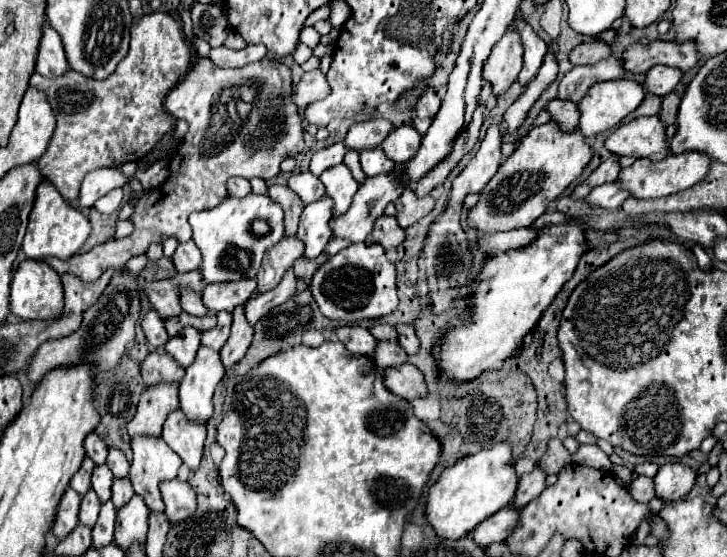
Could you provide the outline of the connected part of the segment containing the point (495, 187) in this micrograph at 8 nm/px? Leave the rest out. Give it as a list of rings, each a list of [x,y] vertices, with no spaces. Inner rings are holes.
[[[551,121],[533,127],[481,191],[479,203],[469,211],[469,223],[479,231],[511,231],[531,225],[545,213],[545,207],[553,199],[581,177],[591,159],[593,149],[587,139],[577,133],[577,129],[573,133],[561,133],[561,129],[557,129]]]

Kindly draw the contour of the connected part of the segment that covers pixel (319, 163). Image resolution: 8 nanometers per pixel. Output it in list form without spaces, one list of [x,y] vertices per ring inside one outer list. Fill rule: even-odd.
[[[335,143],[335,145],[331,145],[331,147],[325,147],[325,149],[317,151],[317,153],[313,155],[313,159],[311,159],[311,167],[309,167],[311,173],[313,173],[315,177],[319,177],[325,169],[331,169],[331,167],[343,163],[345,151],[347,151],[347,149],[345,149],[343,143]]]

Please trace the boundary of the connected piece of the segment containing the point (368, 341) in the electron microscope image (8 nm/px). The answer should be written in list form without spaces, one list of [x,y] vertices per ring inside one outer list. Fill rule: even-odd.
[[[341,327],[337,329],[337,339],[349,349],[351,355],[373,355],[377,347],[377,339],[369,329],[363,327]]]

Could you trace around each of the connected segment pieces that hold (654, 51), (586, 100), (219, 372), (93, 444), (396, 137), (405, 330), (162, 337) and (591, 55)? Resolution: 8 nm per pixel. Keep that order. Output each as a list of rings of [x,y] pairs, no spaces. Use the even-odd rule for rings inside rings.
[[[651,41],[647,45],[629,45],[623,53],[625,69],[631,73],[645,73],[655,65],[679,67],[683,73],[699,63],[695,41]]]
[[[615,79],[615,81],[603,81],[593,85],[587,95],[581,99],[579,109],[581,109],[581,119],[579,119],[579,129],[585,137],[595,137],[601,131],[607,131],[615,125],[619,125],[629,113],[633,113],[645,99],[645,87],[637,83],[635,79]]]
[[[201,347],[179,385],[179,409],[183,409],[191,423],[207,425],[213,415],[211,397],[223,375],[225,371],[219,353],[209,347]]]
[[[97,433],[87,435],[87,439],[85,439],[85,451],[95,461],[95,465],[103,465],[107,461],[109,449],[107,449],[107,445],[103,443],[103,439]]]
[[[403,125],[403,127],[397,127],[389,133],[389,137],[383,141],[381,149],[385,151],[385,155],[391,161],[401,165],[417,155],[419,145],[421,145],[421,135],[413,127]]]
[[[397,325],[397,333],[399,333],[397,341],[407,351],[407,355],[417,355],[421,343],[419,343],[419,339],[415,335],[415,329],[411,325]]]
[[[151,309],[145,317],[143,317],[143,331],[145,331],[145,337],[147,337],[147,343],[157,349],[157,347],[163,347],[167,341],[169,341],[169,335],[165,331],[165,325],[163,325],[163,319]]]
[[[591,39],[591,41],[585,41],[581,45],[577,45],[569,59],[573,65],[591,65],[591,63],[597,63],[605,57],[611,55],[611,47],[607,43],[603,43],[601,39]]]

